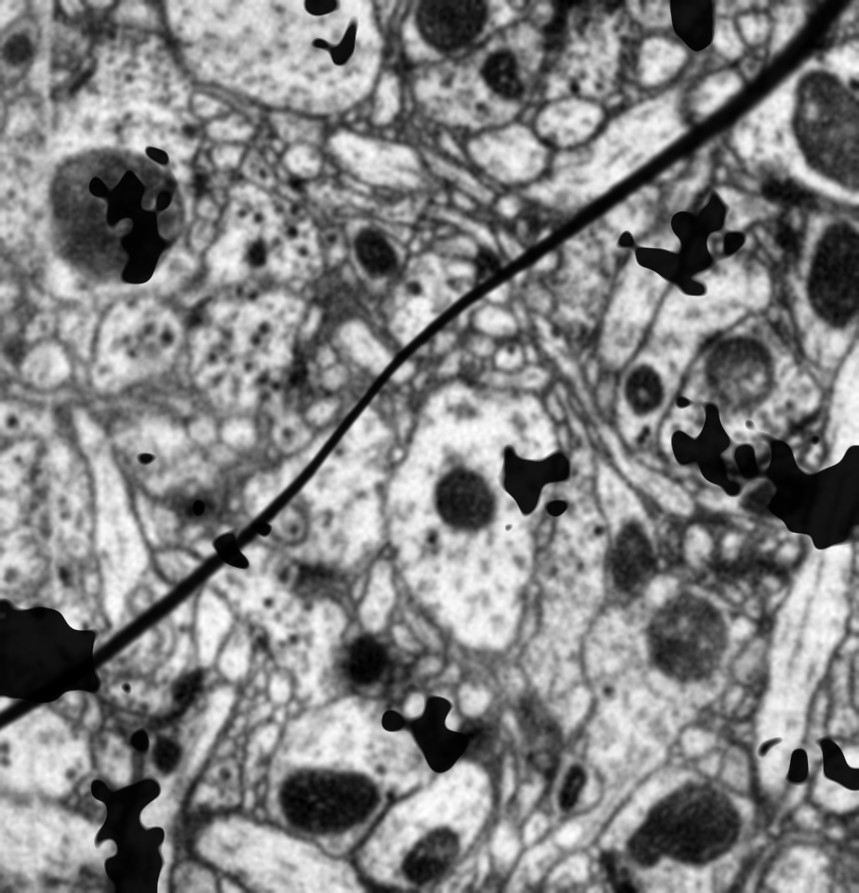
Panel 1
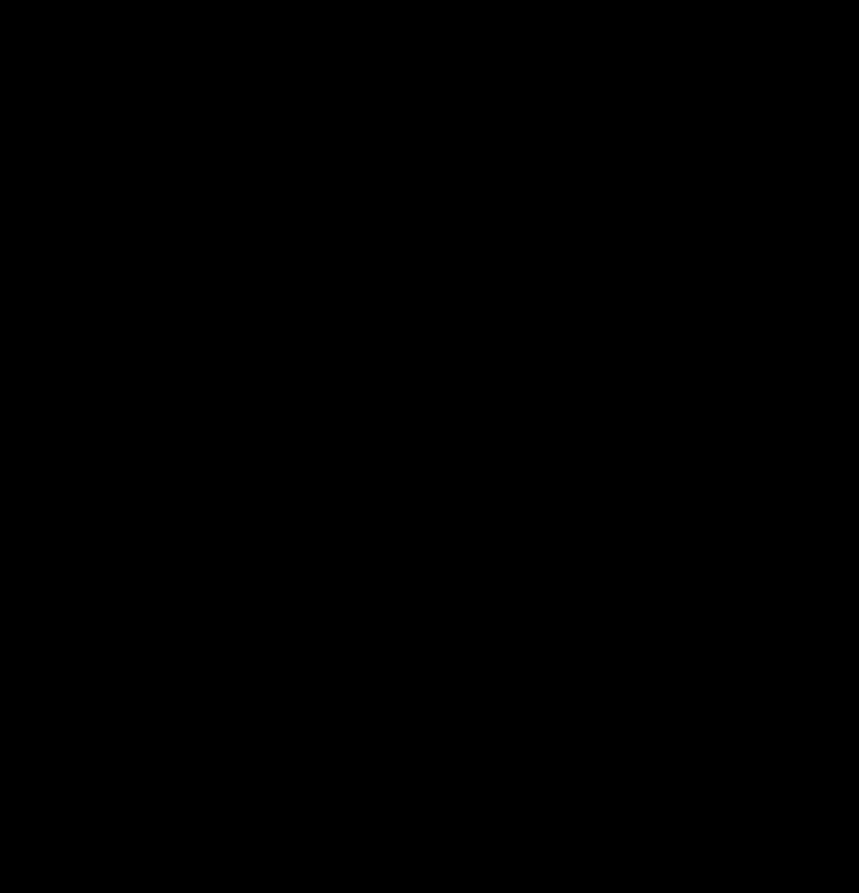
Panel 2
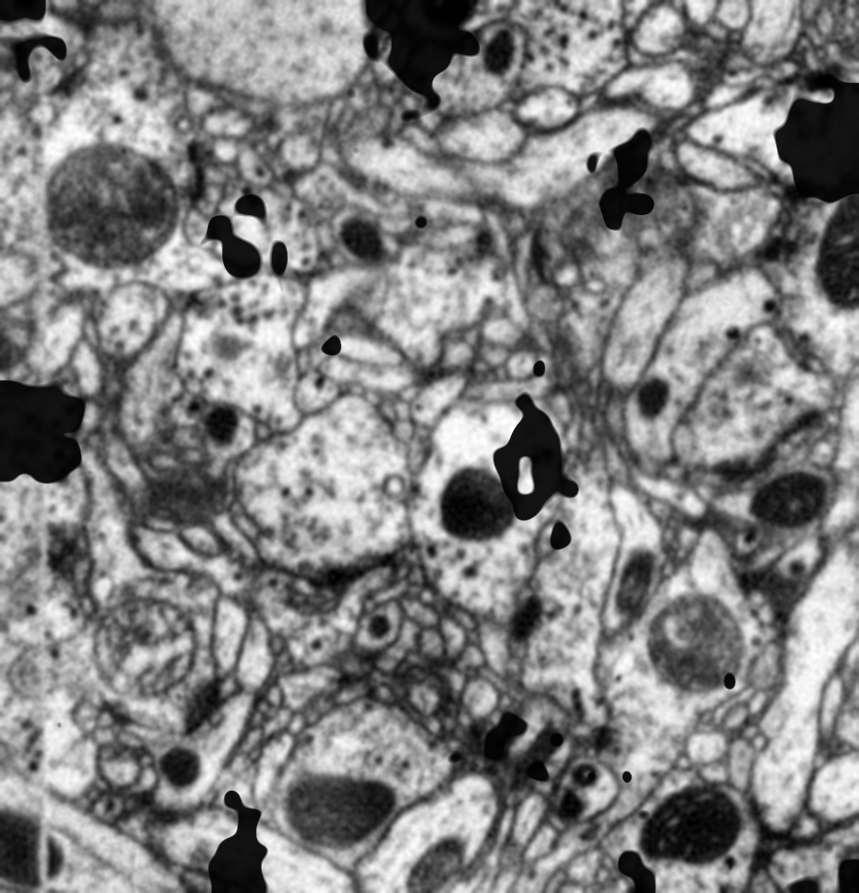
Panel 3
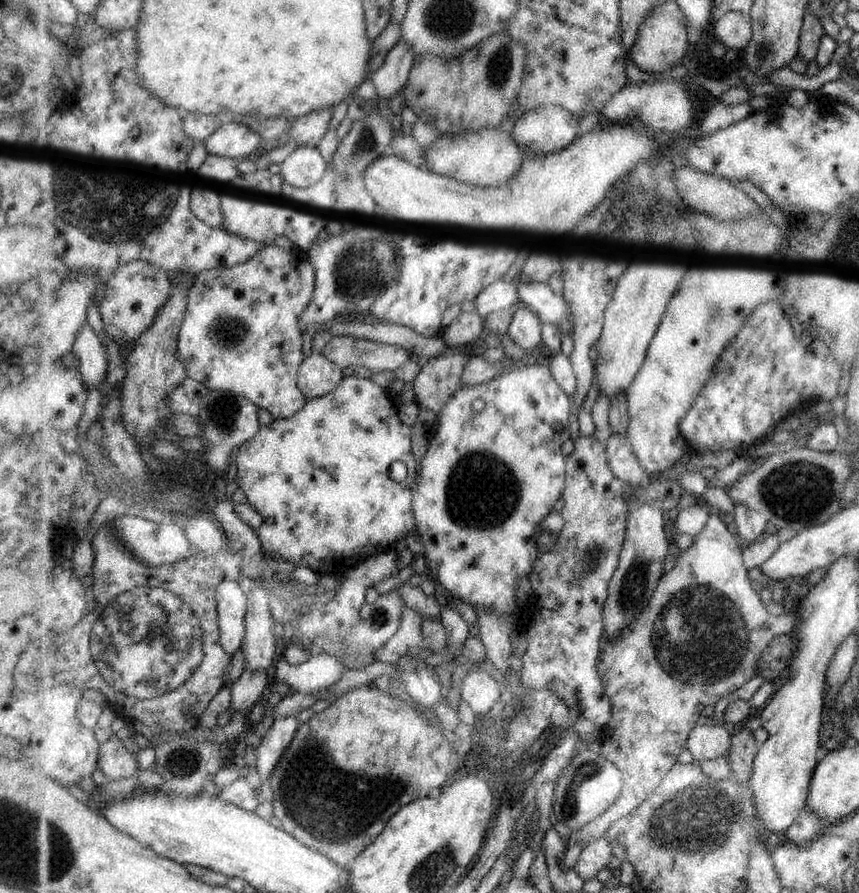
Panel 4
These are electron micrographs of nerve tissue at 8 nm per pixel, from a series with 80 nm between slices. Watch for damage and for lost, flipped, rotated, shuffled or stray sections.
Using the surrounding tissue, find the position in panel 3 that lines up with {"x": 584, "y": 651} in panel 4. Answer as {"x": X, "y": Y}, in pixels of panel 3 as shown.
{"x": 583, "y": 655}

